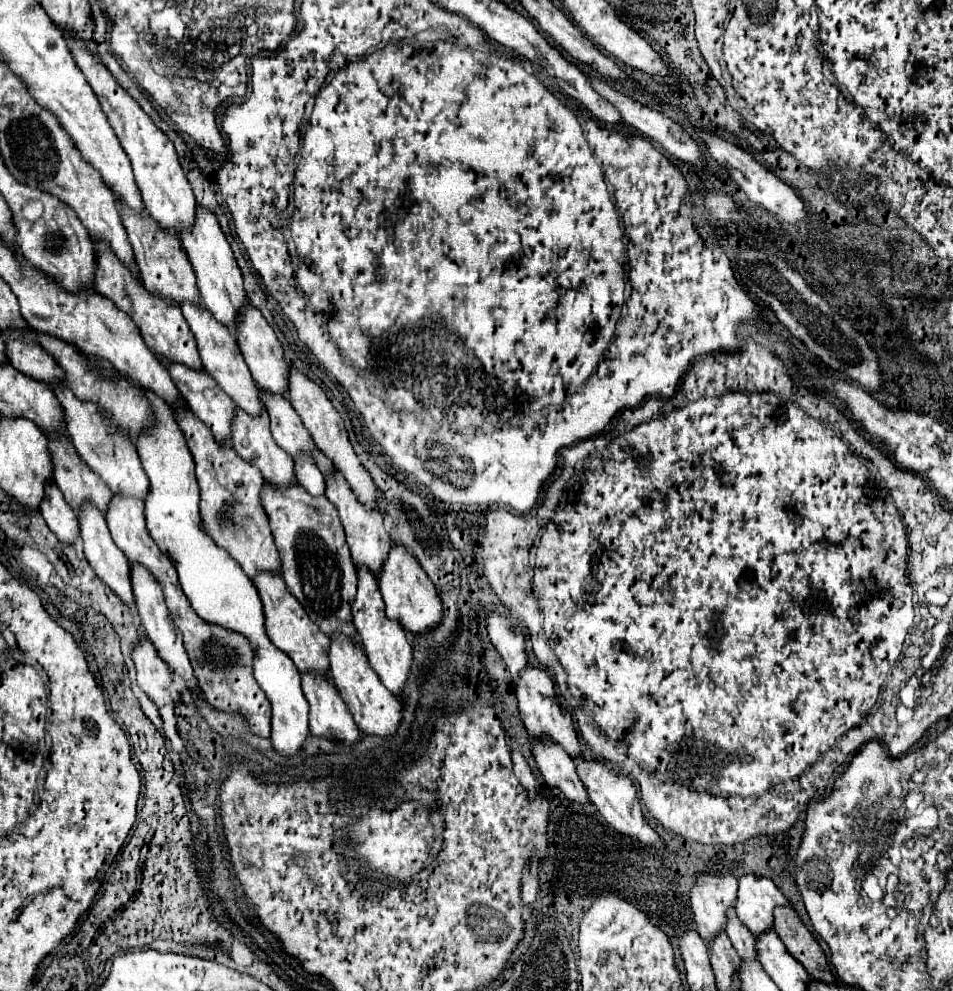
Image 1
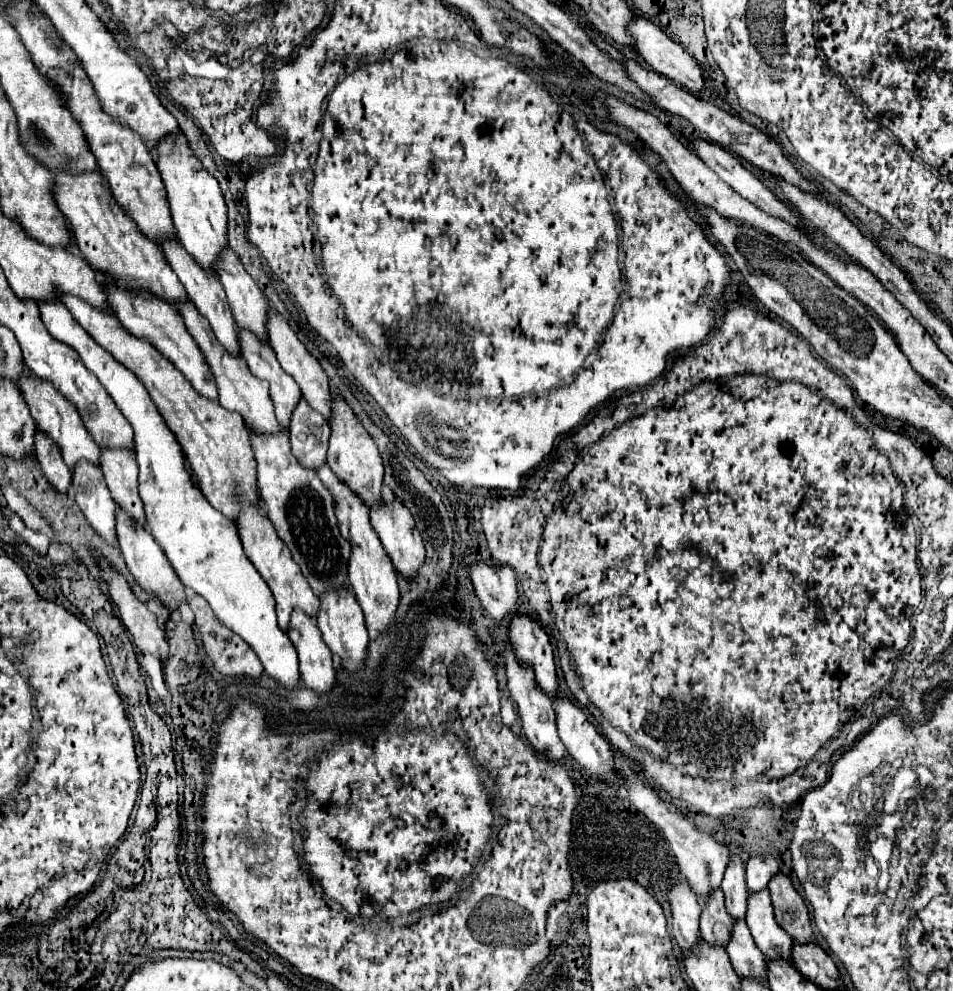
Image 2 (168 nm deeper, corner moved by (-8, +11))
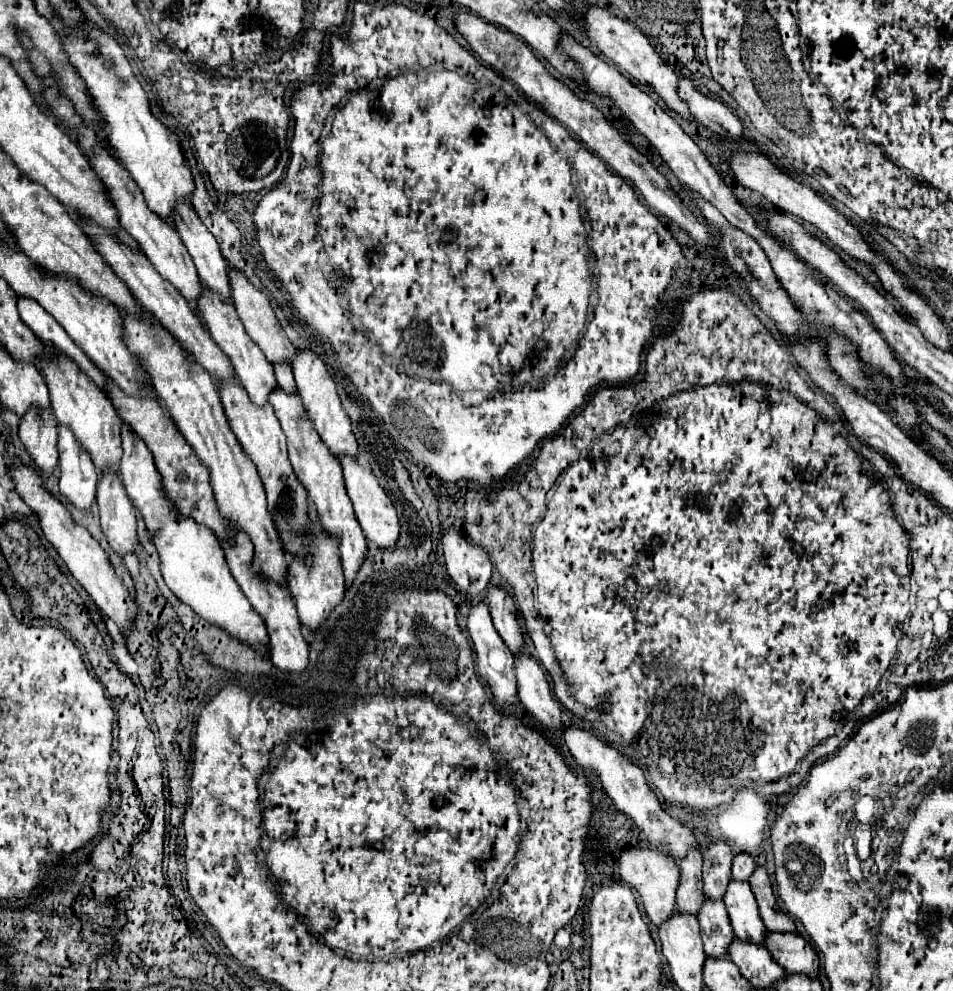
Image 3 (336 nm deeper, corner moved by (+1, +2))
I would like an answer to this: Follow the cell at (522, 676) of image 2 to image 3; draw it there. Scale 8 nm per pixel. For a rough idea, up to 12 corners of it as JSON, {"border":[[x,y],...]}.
{"border":[[486,604],[470,608],[478,672],[504,712],[518,704],[514,656]]}

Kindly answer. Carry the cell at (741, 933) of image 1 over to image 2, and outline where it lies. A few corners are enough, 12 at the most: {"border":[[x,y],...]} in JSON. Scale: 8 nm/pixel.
{"border":[[731,855],[721,889],[731,917],[747,911],[745,865]]}

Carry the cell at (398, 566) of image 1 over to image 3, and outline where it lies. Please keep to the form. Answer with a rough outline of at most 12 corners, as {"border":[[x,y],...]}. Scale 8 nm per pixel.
{"border":[[356,460],[344,484],[366,540],[392,550],[400,538],[392,500]]}

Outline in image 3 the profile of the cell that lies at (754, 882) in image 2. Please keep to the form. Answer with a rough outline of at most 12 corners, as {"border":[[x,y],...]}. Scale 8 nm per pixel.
{"border":[[748,854],[732,862],[734,880],[748,882],[756,862]]}

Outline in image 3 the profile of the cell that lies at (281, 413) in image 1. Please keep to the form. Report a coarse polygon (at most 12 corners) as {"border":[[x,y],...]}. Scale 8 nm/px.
{"border":[[204,288],[200,316],[250,400],[278,388],[274,366],[234,306]]}

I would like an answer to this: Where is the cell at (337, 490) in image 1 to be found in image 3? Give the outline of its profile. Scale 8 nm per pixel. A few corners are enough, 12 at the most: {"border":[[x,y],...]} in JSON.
{"border":[[312,352],[292,360],[298,394],[336,458],[358,442],[326,364]]}

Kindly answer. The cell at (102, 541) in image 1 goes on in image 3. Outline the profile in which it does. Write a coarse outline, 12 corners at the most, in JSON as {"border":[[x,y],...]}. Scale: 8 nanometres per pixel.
{"border":[[58,428],[60,492],[78,510],[92,512],[98,472]]}

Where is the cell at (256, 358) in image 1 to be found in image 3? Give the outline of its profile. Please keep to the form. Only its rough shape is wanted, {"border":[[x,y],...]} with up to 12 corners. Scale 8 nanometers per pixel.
{"border":[[186,202],[174,220],[202,284],[230,300],[228,264]]}

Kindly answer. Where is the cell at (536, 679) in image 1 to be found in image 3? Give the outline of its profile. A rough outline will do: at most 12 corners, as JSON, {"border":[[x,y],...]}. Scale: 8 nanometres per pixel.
{"border":[[488,590],[494,628],[518,656],[526,644],[514,600]]}

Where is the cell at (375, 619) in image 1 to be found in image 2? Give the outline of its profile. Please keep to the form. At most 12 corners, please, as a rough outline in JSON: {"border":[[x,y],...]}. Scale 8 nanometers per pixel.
{"border":[[317,475],[335,499],[351,543],[349,585],[369,637],[387,631],[399,605],[397,575],[369,507],[333,475]]}

